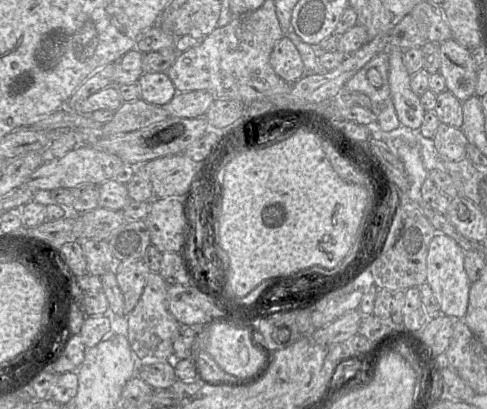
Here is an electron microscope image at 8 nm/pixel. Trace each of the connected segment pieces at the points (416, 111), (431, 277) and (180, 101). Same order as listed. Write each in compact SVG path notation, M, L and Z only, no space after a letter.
M388 50L387 52L390 93L398 120L401 125L411 130L419 130L425 111L420 104L420 97L411 90L411 75L403 63L403 51Z
M436 233L428 246L426 283L430 286L440 313L452 319L463 319L468 307L471 282L464 268L464 251L451 237Z
M203 90L177 92L175 96L162 107L168 117L198 118L205 117L215 97Z

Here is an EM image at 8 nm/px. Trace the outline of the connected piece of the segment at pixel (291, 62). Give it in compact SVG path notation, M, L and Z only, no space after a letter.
M287 36L275 45L270 56L270 64L275 73L291 85L305 75L301 56Z

